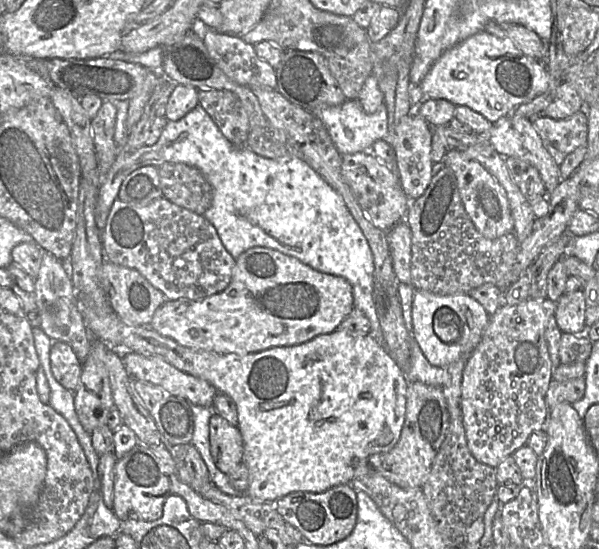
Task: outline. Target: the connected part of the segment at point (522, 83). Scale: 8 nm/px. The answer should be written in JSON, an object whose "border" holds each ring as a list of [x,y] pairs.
{"border":[[[481,31],[445,51],[419,84],[425,99],[444,99],[455,106],[466,106],[492,124],[509,116],[516,107],[534,100],[549,88],[549,73],[542,61],[523,54],[510,39]]]}

